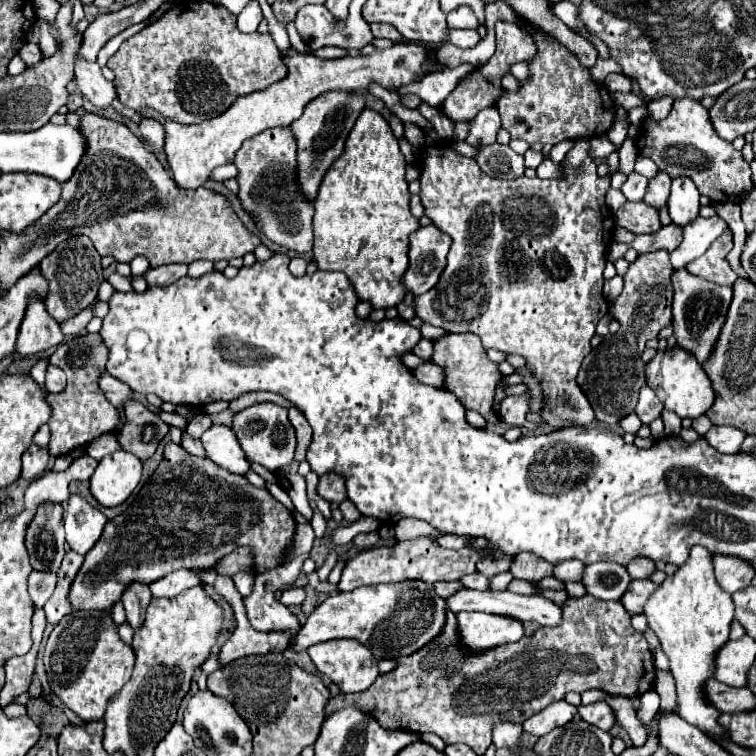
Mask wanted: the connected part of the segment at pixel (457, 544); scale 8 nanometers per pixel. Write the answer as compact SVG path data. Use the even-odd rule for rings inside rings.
M443 535L437 539L437 545L441 547L451 547L451 549L461 549L465 547L465 539L469 539L467 535Z

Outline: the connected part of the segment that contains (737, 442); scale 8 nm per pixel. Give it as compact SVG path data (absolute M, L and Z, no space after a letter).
M711 427L705 439L719 453L737 453L745 439L745 433L741 433L735 427Z

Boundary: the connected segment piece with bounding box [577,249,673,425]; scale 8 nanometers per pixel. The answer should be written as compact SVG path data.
M665 249L643 253L639 255L623 275L623 291L617 299L609 301L609 313L613 319L621 323L619 331L609 339L609 343L601 343L593 349L579 369L579 387L583 389L585 397L589 399L595 417L605 425L615 425L621 417L631 413L637 405L639 389L645 385L643 377L643 361L641 353L649 339L655 339L663 327L671 323L671 299L673 299L673 285L671 285L671 261Z

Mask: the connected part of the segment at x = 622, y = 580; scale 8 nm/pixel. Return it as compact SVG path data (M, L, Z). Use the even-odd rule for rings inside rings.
M591 563L583 571L583 585L589 595L605 601L617 601L629 587L629 573L617 563Z

